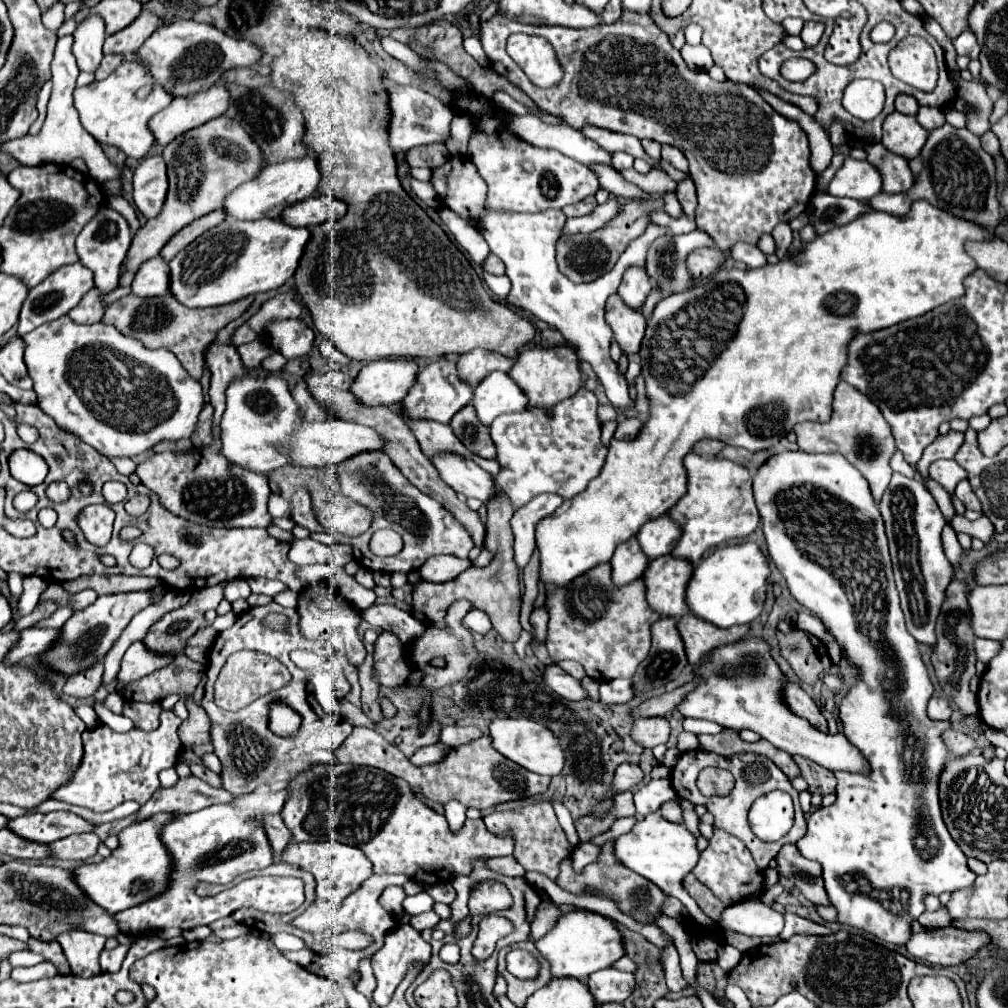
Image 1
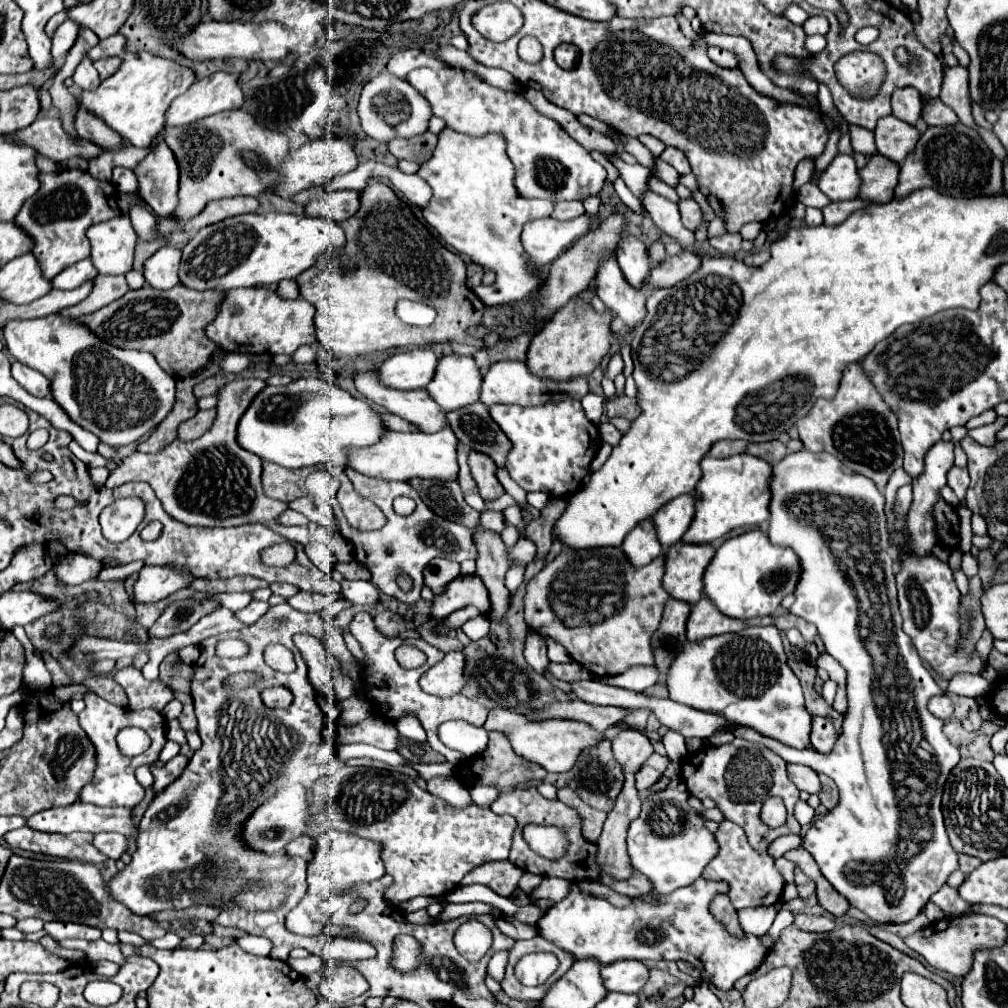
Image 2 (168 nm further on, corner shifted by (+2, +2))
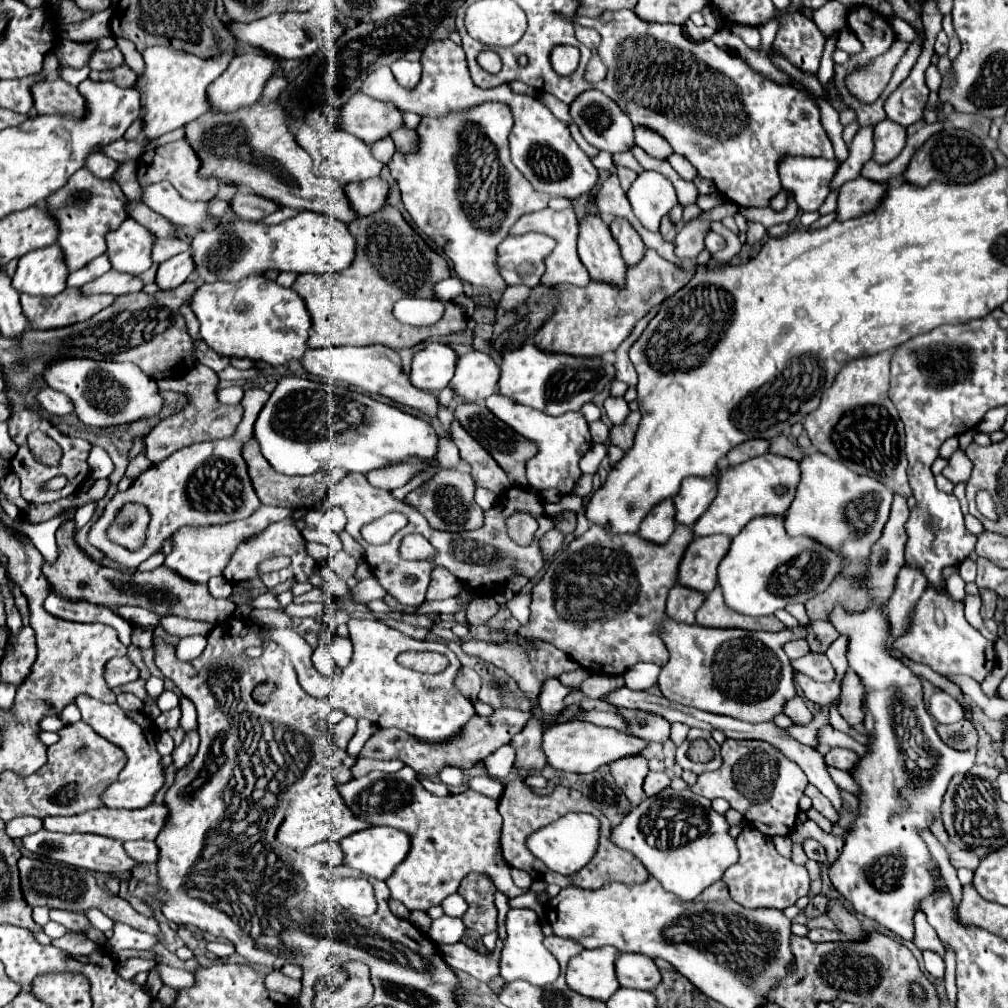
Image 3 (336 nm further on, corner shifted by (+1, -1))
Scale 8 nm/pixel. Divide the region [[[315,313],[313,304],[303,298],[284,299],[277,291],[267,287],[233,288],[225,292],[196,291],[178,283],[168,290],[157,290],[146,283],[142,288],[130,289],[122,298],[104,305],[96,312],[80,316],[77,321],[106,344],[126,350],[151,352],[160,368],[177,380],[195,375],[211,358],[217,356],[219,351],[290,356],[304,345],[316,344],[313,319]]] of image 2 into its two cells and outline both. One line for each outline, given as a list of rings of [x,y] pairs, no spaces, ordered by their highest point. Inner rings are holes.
[[[178,283],[177,286],[168,290],[157,290],[149,284],[142,288],[129,290],[122,298],[114,300],[102,308],[80,316],[77,321],[88,328],[94,336],[99,337],[106,344],[116,346],[126,350],[143,350],[151,352],[157,364],[174,379],[184,379],[195,375],[208,364],[211,358],[217,356],[219,348],[217,344],[208,340],[205,334],[205,327],[216,319],[217,305],[223,299],[223,292],[220,291],[196,291]]]
[[[267,287],[233,288],[223,292],[216,319],[205,327],[205,334],[223,353],[282,354],[290,356],[304,345],[317,343],[313,304],[299,297],[284,299]]]

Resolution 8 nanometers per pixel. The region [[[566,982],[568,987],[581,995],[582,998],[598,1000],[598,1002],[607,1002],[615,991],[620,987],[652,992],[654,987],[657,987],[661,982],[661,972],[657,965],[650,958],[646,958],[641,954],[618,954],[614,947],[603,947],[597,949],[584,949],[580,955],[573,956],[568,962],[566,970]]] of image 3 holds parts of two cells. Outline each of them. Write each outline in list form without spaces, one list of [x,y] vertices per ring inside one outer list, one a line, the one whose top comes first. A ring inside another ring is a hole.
[[[614,947],[584,949],[568,962],[566,982],[582,998],[607,1002],[620,988],[615,976],[618,951]]]
[[[618,954],[614,971],[623,988],[652,992],[661,982],[657,965],[641,954]]]

